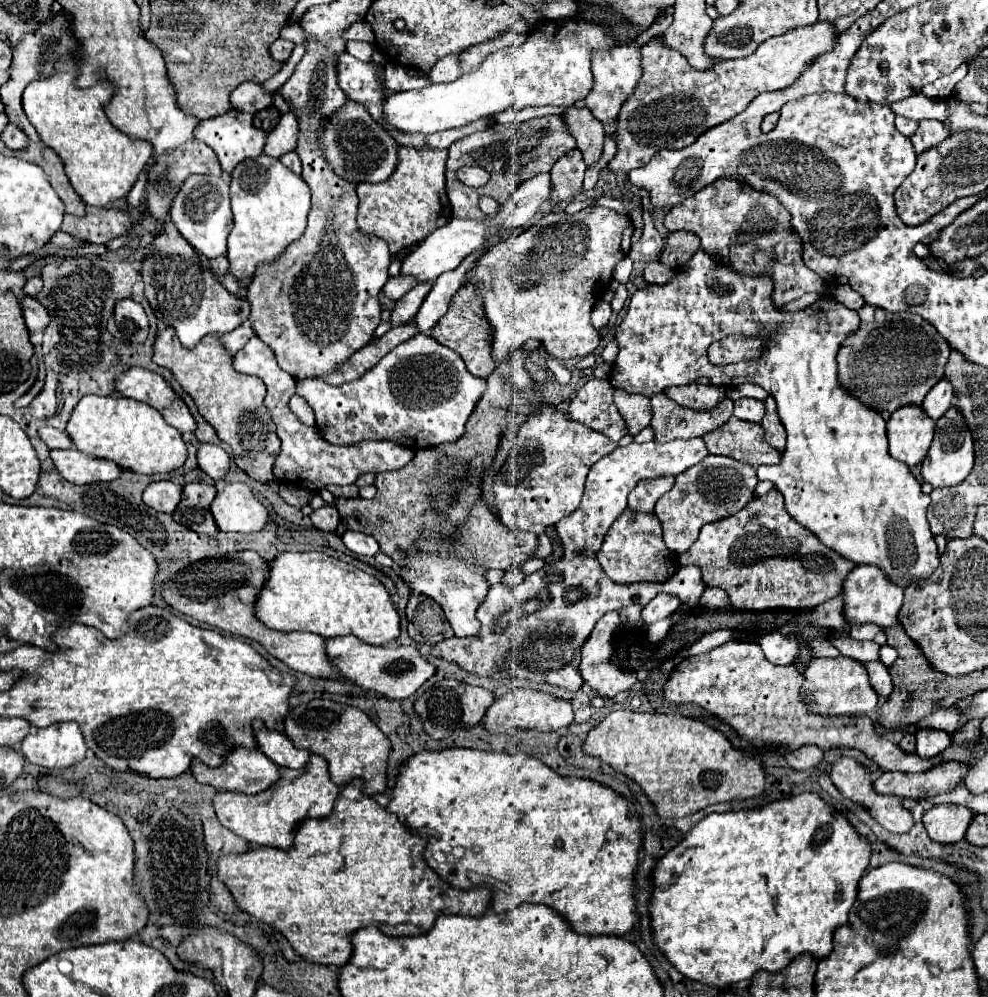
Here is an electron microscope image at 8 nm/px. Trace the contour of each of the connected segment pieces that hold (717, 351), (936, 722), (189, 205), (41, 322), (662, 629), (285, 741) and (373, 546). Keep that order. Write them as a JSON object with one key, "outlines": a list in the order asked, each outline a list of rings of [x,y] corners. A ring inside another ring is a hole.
{"outlines":[[[[725,337],[709,347],[709,359],[717,365],[737,363],[743,359],[755,359],[759,355],[761,343],[755,339],[743,339],[743,337]]],[[[951,705],[951,707],[935,707],[935,711],[931,715],[927,715],[927,719],[921,719],[921,723],[917,723],[917,727],[937,727],[937,729],[955,733],[965,723],[967,723],[967,719],[963,719],[963,715],[959,715],[959,707]]],[[[191,175],[183,187],[179,189],[177,197],[171,205],[171,221],[175,223],[177,231],[203,255],[209,259],[217,255],[225,255],[227,251],[227,237],[233,227],[233,213],[231,213],[231,197],[229,197],[229,183],[223,177],[211,175]]],[[[23,295],[23,297],[21,297],[21,311],[23,311],[23,319],[25,319],[29,331],[45,329],[45,327],[47,327],[49,315],[47,315],[45,307],[43,307],[35,297]]],[[[667,617],[667,619],[661,619],[661,621],[653,623],[653,625],[647,625],[647,627],[645,627],[647,639],[649,639],[651,643],[657,643],[659,639],[663,639],[663,637],[667,635],[669,627],[671,627],[671,619],[669,619],[669,617]]],[[[259,727],[255,731],[255,739],[259,743],[259,749],[279,767],[289,769],[303,769],[307,759],[311,757],[309,751],[297,749],[291,739],[281,731],[271,731],[267,727]]],[[[345,531],[343,543],[345,543],[345,547],[349,551],[353,551],[357,555],[369,555],[369,557],[373,557],[379,551],[379,545],[377,545],[377,541],[371,535],[357,533],[357,531]]]]}

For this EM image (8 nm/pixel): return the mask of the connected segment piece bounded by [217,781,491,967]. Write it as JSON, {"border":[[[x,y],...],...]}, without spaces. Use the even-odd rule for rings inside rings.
{"border":[[[361,783],[345,785],[329,819],[305,819],[289,851],[273,847],[257,847],[243,855],[229,855],[219,859],[219,879],[229,887],[237,905],[249,915],[273,925],[281,931],[295,951],[313,963],[343,967],[349,963],[353,945],[351,935],[355,929],[375,925],[391,937],[425,935],[431,931],[439,915],[471,915],[487,913],[491,891],[487,887],[455,889],[443,881],[425,861],[423,851],[427,839],[411,833],[399,819],[381,807],[373,797],[363,795]]]}

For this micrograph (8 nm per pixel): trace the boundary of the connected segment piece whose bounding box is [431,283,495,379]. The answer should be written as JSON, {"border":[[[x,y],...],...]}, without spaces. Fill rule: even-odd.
{"border":[[[465,283],[451,299],[447,315],[433,327],[431,337],[439,341],[441,345],[447,345],[455,353],[459,353],[467,365],[467,371],[475,377],[487,377],[493,371],[493,359],[491,359],[491,327],[487,325],[485,311],[481,305],[481,299],[471,283]]]}

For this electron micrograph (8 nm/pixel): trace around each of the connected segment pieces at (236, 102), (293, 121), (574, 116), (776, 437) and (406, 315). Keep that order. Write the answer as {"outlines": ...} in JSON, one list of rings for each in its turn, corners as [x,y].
{"outlines":[[[[251,81],[241,83],[231,93],[231,105],[241,111],[247,111],[247,113],[257,113],[257,111],[269,107],[271,103],[273,103],[273,95],[265,93],[259,83],[251,83]]],[[[287,111],[285,115],[281,115],[279,123],[275,125],[275,129],[271,129],[271,133],[267,135],[265,153],[275,157],[275,159],[279,159],[281,155],[285,155],[291,149],[295,149],[297,135],[299,135],[297,117],[293,115],[293,111]]],[[[569,107],[563,115],[563,121],[567,129],[575,135],[577,147],[583,153],[585,165],[587,167],[595,165],[601,159],[603,139],[605,139],[601,121],[597,121],[589,109],[577,109],[577,107]]],[[[771,395],[765,399],[765,417],[763,417],[761,425],[765,429],[767,443],[773,445],[775,449],[783,451],[785,449],[785,427],[777,415],[777,405],[775,405],[775,399]]],[[[419,283],[419,285],[415,285],[407,295],[403,295],[399,301],[397,301],[397,305],[395,305],[395,309],[393,309],[393,313],[391,313],[391,323],[393,323],[393,327],[397,327],[397,325],[401,325],[401,323],[407,323],[407,321],[411,321],[413,317],[415,317],[415,313],[419,311],[419,307],[421,307],[421,303],[423,303],[423,299],[427,297],[427,291],[433,287],[433,283]]]]}

